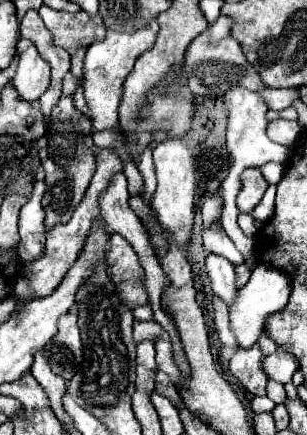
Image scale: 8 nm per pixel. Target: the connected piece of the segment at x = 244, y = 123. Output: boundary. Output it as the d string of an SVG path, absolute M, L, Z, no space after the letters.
M235 87L235 89L229 89L225 95L223 95L223 101L225 101L225 107L227 107L227 149L233 157L233 165L229 169L229 175L227 179L223 181L221 185L221 193L223 193L223 215L221 215L221 225L223 229L227 231L227 235L233 239L233 243L237 245L237 249L241 251L241 255L245 257L245 261L253 259L255 257L255 241L251 237L247 237L241 227L237 225L237 215L239 215L239 209L235 205L235 197L241 189L241 173L243 169L247 167L261 167L263 163L267 161L277 161L277 163L285 163L287 157L289 157L289 149L283 147L283 145L277 145L273 141L269 141L265 129L267 129L267 119L265 119L265 113L267 113L267 105L263 101L263 97L259 93L253 93L249 89L243 89L243 87Z

